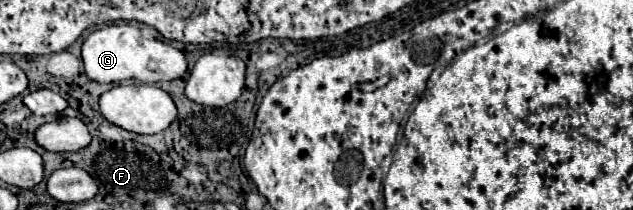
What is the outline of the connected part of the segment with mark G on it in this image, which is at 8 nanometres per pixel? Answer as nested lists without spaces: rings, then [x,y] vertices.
[[[129,23],[125,25],[105,25],[95,29],[81,47],[81,59],[85,75],[97,83],[119,83],[127,79],[137,79],[141,83],[173,81],[187,71],[187,61],[183,51],[157,39],[145,39],[141,31]]]

